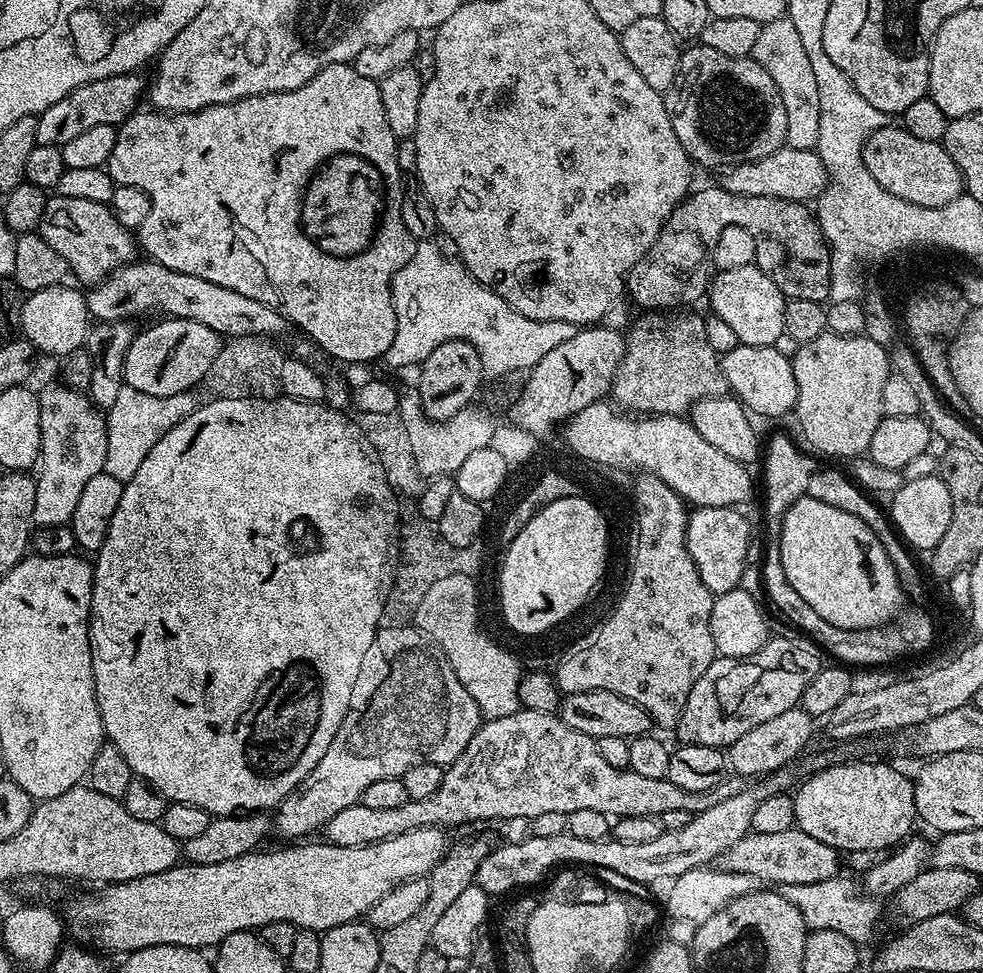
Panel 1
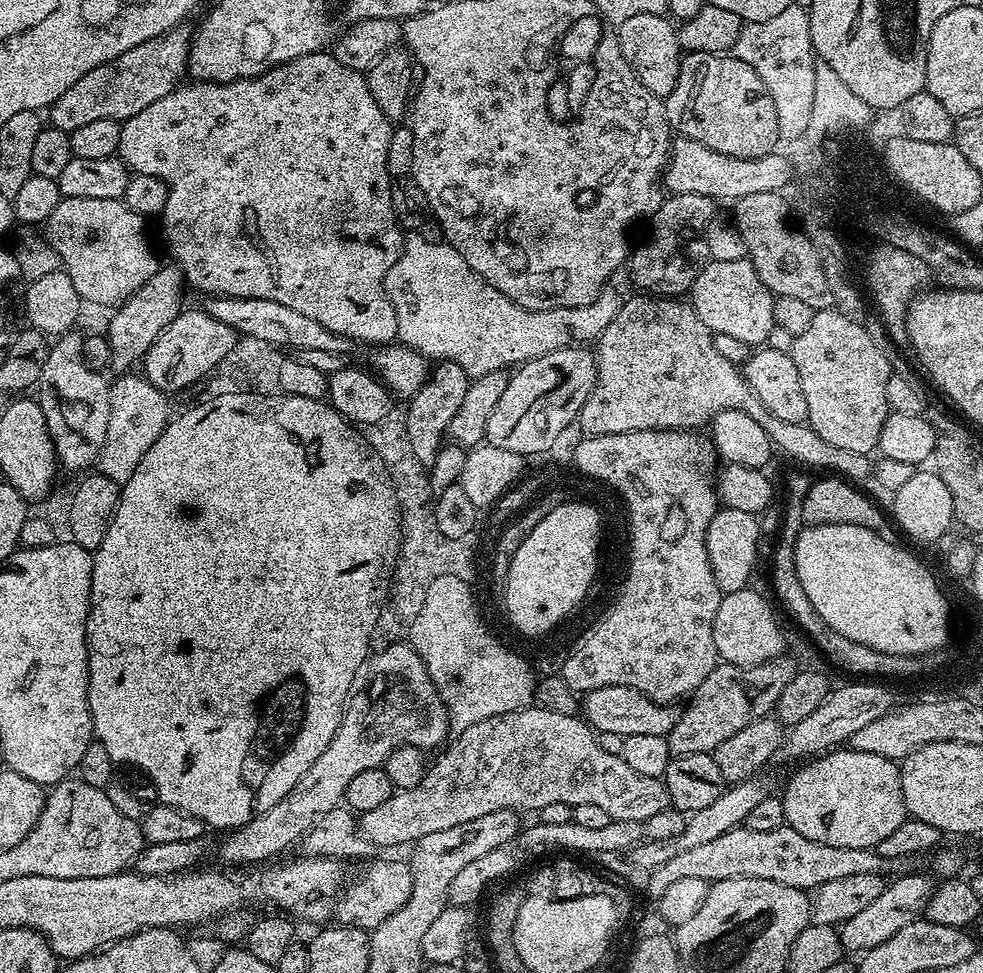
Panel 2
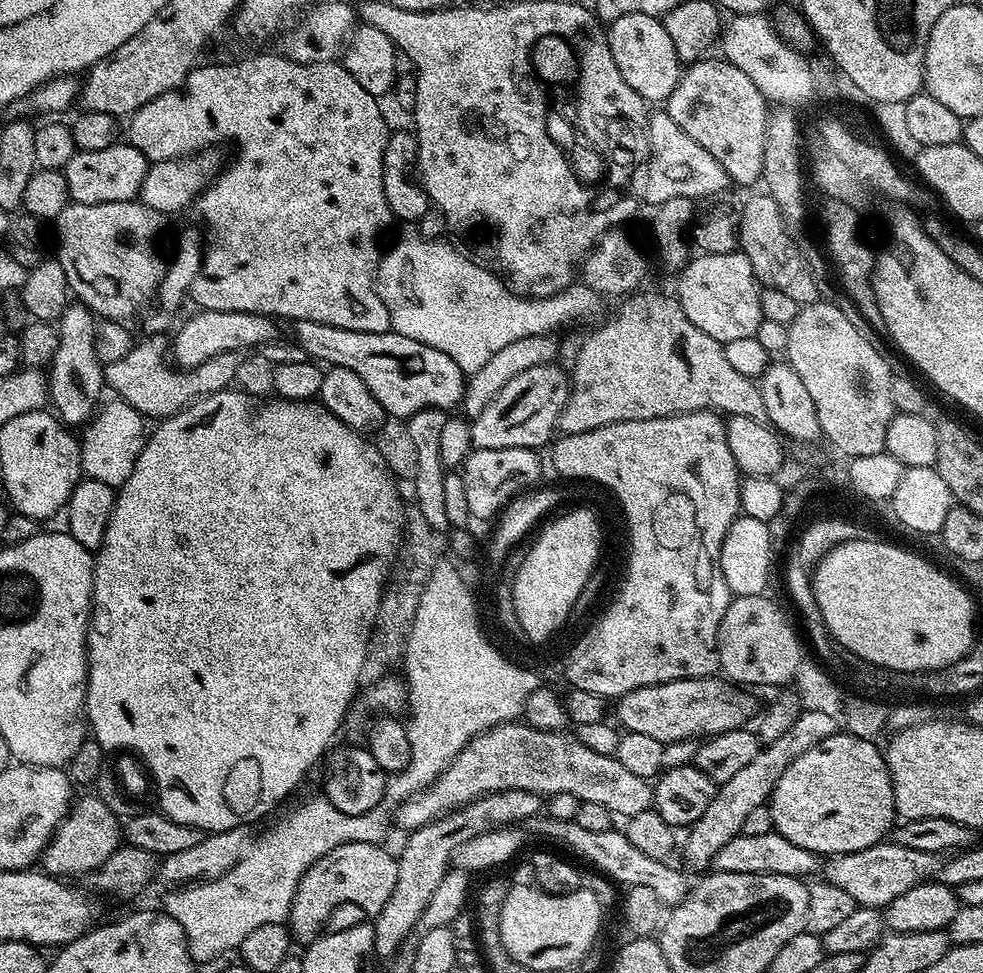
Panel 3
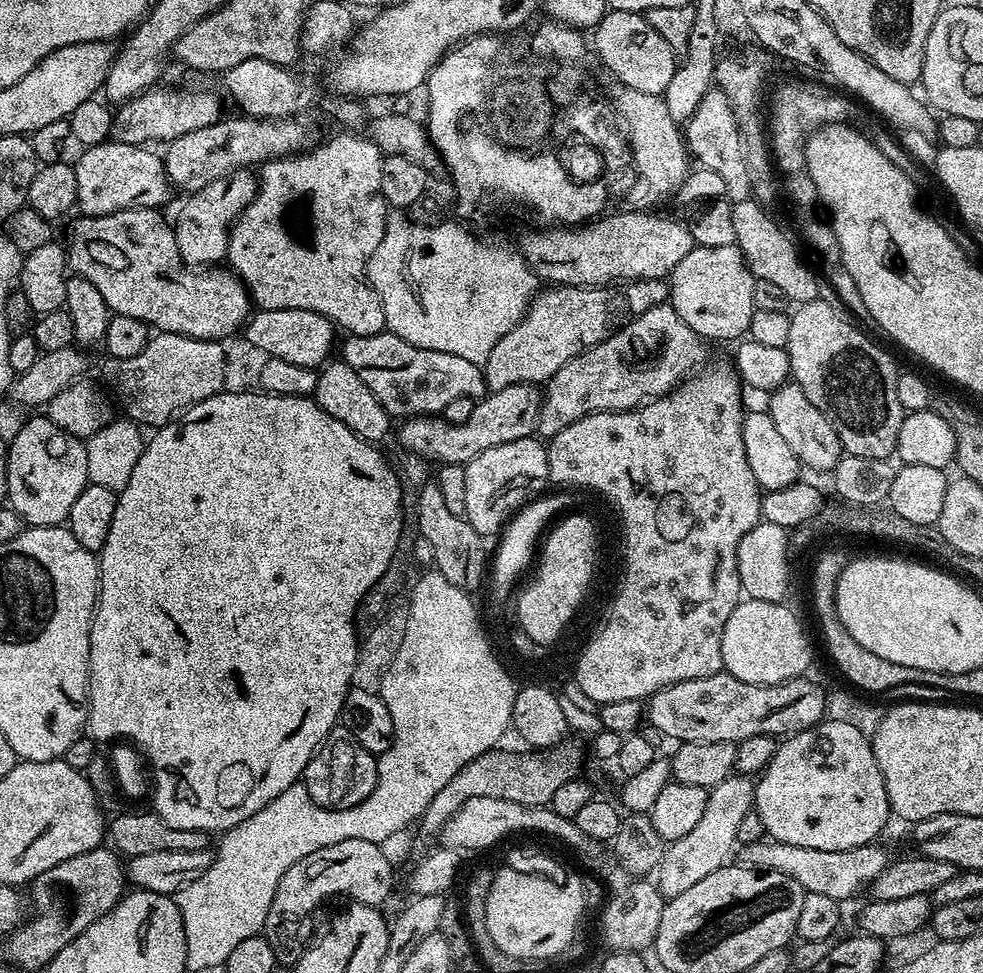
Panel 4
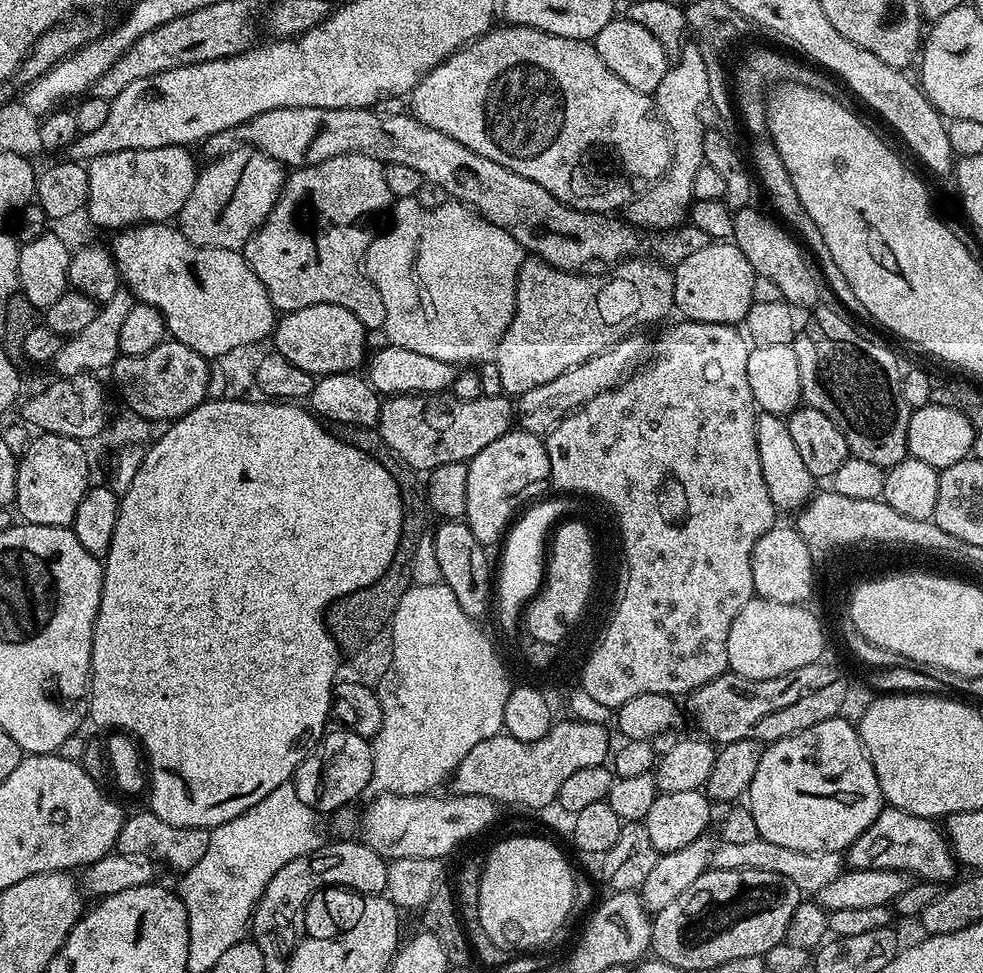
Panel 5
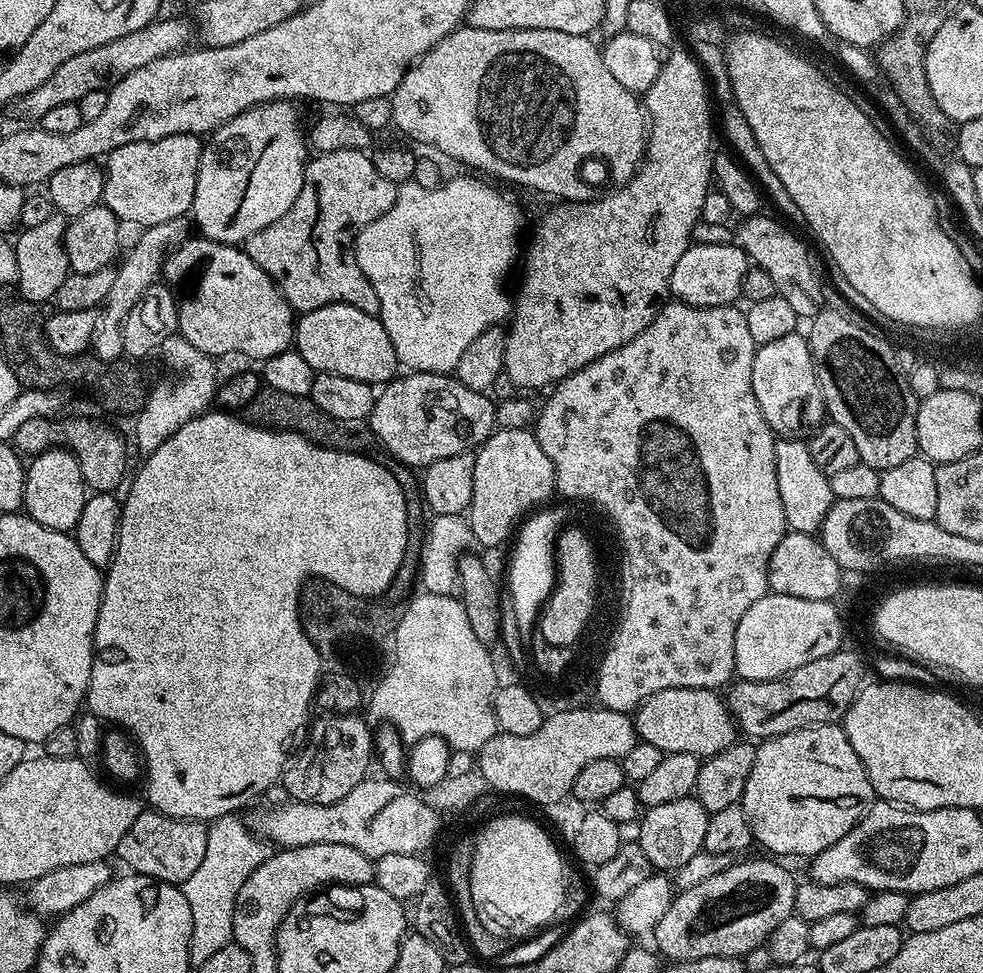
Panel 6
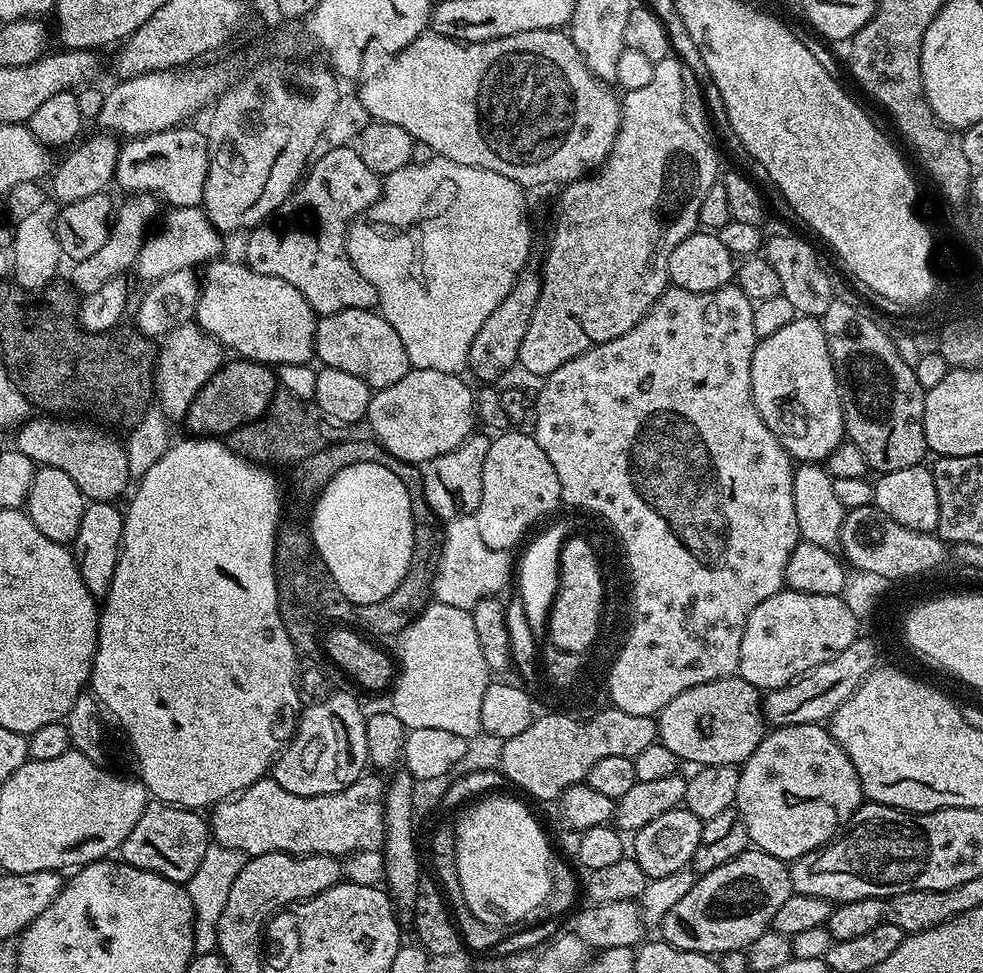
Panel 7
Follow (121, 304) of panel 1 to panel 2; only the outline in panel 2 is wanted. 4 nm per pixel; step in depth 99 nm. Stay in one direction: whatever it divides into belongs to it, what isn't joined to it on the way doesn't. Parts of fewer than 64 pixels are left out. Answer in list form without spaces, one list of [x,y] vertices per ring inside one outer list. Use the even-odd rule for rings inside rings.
[[[208,296],[202,304],[203,311],[208,312],[218,322],[226,322],[241,337],[249,336],[255,340],[261,340],[272,345],[273,348],[287,350],[293,348],[293,353],[306,354],[302,352],[344,352],[350,348],[350,341],[344,336],[336,336],[332,330],[326,330],[326,326],[321,326],[319,322],[314,322],[314,318],[309,318],[307,314],[302,314],[290,306],[282,306],[282,302],[270,302],[266,298],[234,298],[233,296]]]

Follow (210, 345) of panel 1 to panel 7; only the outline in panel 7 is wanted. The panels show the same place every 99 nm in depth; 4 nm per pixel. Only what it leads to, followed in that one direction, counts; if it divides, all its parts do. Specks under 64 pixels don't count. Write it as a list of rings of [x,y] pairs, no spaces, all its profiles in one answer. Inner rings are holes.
[[[342,310],[338,314],[322,316],[316,322],[315,359],[326,368],[346,370],[354,378],[362,378],[369,388],[379,390],[394,386],[398,378],[406,378],[410,365],[406,358],[406,346],[398,338],[394,326],[386,322],[376,310]]]

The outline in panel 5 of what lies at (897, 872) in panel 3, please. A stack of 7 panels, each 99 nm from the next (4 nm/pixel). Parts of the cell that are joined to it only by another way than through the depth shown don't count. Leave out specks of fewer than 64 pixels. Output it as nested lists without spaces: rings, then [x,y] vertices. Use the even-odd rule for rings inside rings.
[[[759,839],[754,842],[720,842],[713,847],[710,861],[712,868],[718,870],[770,870],[790,878],[798,886],[801,894],[815,894],[822,886],[829,885],[845,871],[846,860],[839,852],[807,852],[790,850],[787,846],[778,846],[774,842]]]

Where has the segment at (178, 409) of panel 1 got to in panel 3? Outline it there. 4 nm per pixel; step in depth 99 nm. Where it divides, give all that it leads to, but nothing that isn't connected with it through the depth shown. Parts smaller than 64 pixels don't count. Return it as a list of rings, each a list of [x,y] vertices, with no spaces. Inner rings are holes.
[[[112,398],[106,404],[88,421],[83,429],[84,436],[79,437],[80,471],[87,479],[106,482],[106,486],[119,490],[126,478],[130,478],[134,462],[138,462],[138,454],[144,449],[146,417],[119,398]]]

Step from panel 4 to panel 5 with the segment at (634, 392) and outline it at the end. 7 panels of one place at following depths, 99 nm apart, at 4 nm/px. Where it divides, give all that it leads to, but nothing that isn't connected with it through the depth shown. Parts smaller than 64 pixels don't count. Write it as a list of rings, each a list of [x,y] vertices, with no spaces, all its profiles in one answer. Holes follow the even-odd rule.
[[[640,334],[627,336],[602,354],[586,358],[586,362],[566,370],[566,374],[558,374],[554,382],[545,382],[542,386],[534,386],[534,390],[526,390],[526,394],[515,397],[514,400],[515,427],[519,431],[546,438],[554,430],[554,426],[558,426],[558,422],[566,419],[571,412],[583,408],[586,402],[590,402],[598,394],[616,387],[645,359],[649,348],[649,341],[647,344]]]

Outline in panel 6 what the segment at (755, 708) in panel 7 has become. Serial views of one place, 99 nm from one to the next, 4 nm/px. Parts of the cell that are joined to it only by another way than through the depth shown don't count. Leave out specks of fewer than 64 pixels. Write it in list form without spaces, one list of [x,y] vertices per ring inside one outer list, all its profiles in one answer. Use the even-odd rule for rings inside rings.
[[[671,688],[670,690],[658,690],[658,694],[650,694],[635,709],[634,723],[636,735],[643,743],[650,746],[658,746],[665,754],[694,754],[701,758],[707,758],[726,750],[731,744],[737,743],[738,725],[732,718],[725,697],[719,691],[710,688]]]

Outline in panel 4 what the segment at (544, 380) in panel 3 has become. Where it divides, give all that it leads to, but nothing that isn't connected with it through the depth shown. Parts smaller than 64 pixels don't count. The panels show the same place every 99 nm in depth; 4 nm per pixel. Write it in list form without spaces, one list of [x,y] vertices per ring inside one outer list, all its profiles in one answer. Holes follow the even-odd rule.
[[[515,384],[506,390],[489,392],[483,400],[476,403],[473,413],[466,422],[451,424],[439,415],[414,416],[403,421],[400,428],[400,444],[405,453],[424,460],[436,460],[440,464],[467,464],[482,450],[490,446],[502,446],[502,442],[518,442],[536,431],[542,392],[534,384]]]

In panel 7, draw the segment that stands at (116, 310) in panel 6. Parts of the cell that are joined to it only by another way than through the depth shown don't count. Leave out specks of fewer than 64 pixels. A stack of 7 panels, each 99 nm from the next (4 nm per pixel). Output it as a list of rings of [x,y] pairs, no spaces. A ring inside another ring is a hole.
[[[169,207],[167,211],[168,213],[165,216],[163,213],[159,217],[158,227],[155,231],[145,239],[134,265],[134,272],[137,272],[144,279],[144,282],[162,278],[174,270],[195,269],[196,264],[200,264],[199,266],[207,265],[223,253],[220,252],[224,248],[223,242],[220,241],[223,240],[222,234],[210,222],[210,218],[204,213],[203,207]],[[159,224],[160,229],[158,229]]]

